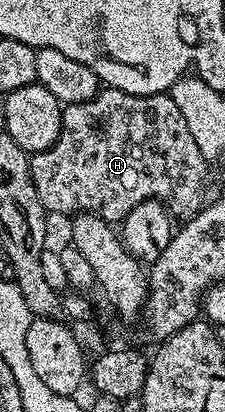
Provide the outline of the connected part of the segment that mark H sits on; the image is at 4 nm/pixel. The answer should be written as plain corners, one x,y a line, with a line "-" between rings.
103,87
100,88
93,99
82,101
81,103
73,103
72,105
63,105
61,135
57,135
57,139
51,144
50,149
46,149
40,153
30,154
29,160
31,162
33,187
41,199
44,210
51,215
54,215
54,213
67,213
66,215
96,213
101,219
112,223
119,223
122,222
129,211
133,211
133,207
137,207
137,203
141,203
142,201
158,199
175,215
178,215
178,213
183,213
182,215
194,215
198,213
205,204
203,188
207,185
207,169
209,169
209,162
205,159
205,155
201,155
201,147
197,147
197,143
193,140
193,134
190,133
185,119
181,116
181,111
177,107
177,103
173,103
173,99
166,92
155,93
155,91
149,91
144,97
138,97
137,95
126,93
120,89

